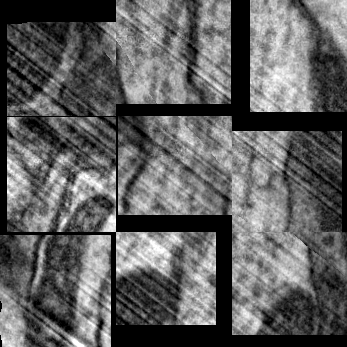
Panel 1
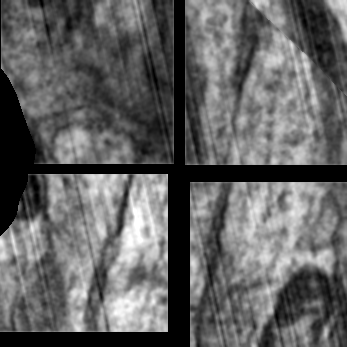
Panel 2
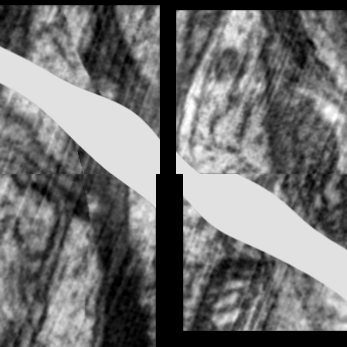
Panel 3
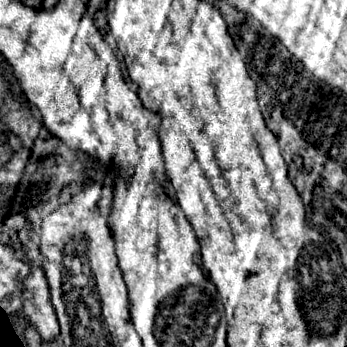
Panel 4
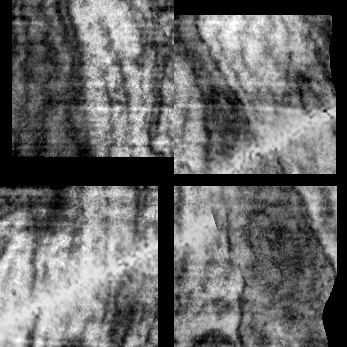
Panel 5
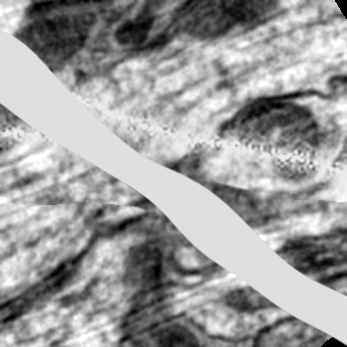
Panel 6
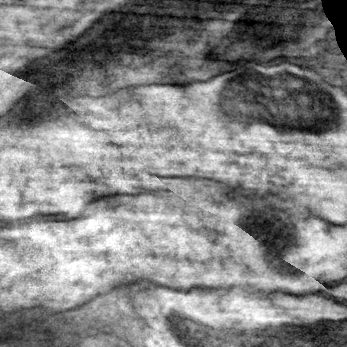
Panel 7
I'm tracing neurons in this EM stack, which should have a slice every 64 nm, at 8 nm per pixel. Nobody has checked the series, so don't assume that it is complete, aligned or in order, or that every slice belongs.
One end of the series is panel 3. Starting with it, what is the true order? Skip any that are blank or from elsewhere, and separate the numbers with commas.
3, 2, 5, 7, 1, 4, 6

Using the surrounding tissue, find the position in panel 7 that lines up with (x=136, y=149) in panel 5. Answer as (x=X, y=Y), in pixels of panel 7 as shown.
(x=92, y=229)

